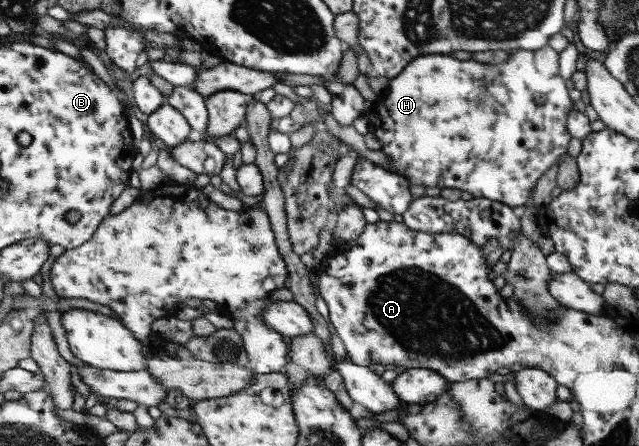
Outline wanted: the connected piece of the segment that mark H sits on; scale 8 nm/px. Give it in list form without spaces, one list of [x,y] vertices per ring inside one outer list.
[[[545,45],[541,47],[541,49],[536,51],[526,51],[526,50],[517,50],[512,51],[511,58],[507,60],[507,62],[499,65],[491,65],[480,63],[479,61],[459,61],[459,59],[455,59],[452,55],[449,54],[441,54],[441,55],[421,55],[421,57],[415,59],[415,61],[411,61],[411,65],[407,67],[405,71],[401,75],[397,75],[389,82],[389,87],[385,92],[385,96],[382,98],[382,103],[379,104],[377,107],[374,107],[373,110],[367,114],[367,121],[369,123],[370,129],[374,137],[379,141],[380,150],[383,151],[390,159],[391,159],[391,166],[392,169],[389,171],[395,172],[396,174],[401,174],[405,176],[411,183],[421,185],[421,186],[431,186],[431,187],[438,187],[438,188],[457,188],[461,191],[467,191],[473,195],[475,198],[487,198],[492,199],[493,201],[500,201],[510,205],[514,210],[518,211],[519,207],[523,204],[527,203],[528,199],[531,197],[531,191],[537,181],[539,176],[544,171],[547,171],[549,167],[551,167],[552,163],[555,161],[555,157],[559,157],[559,155],[564,155],[566,153],[567,142],[569,138],[571,138],[570,133],[566,127],[567,117],[570,113],[571,101],[569,101],[569,97],[567,97],[567,89],[565,89],[565,81],[561,79],[559,73],[557,73],[557,53],[555,53],[554,49],[551,48],[549,45]]]

